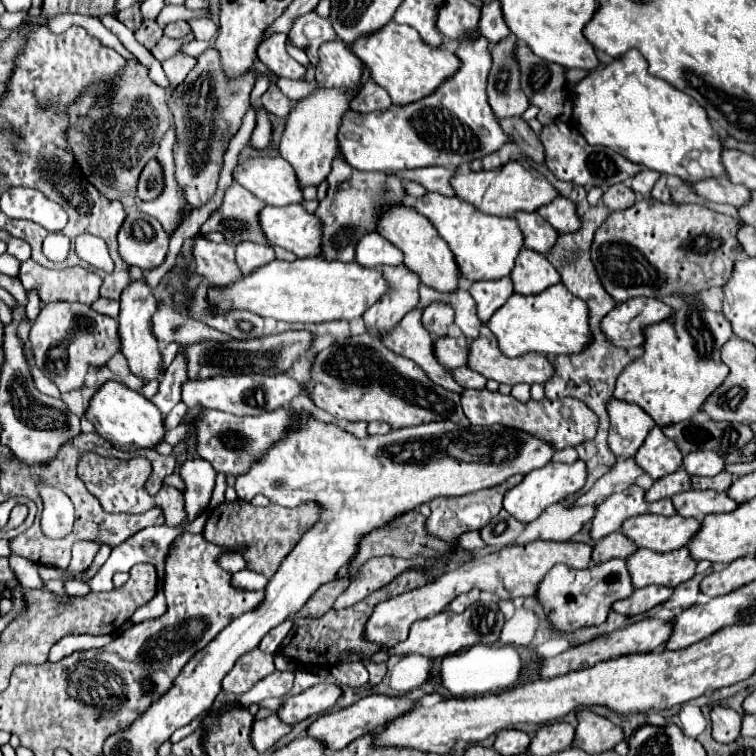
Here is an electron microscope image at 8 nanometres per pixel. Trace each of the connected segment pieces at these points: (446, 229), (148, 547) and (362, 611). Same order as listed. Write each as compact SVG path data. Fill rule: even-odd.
M426 193L416 201L414 207L436 227L440 237L448 243L466 281L474 283L484 279L500 279L512 273L514 261L524 247L524 235L516 219L484 215L474 209L472 203L458 197L444 197L440 193Z
M203 512L196 521L188 523L188 525L178 525L178 527L168 527L168 525L160 525L160 527L148 527L148 529L142 529L138 531L136 535L132 535L128 541L124 541L124 545L118 545L116 549L112 549L108 561L104 563L104 567L100 569L90 581L90 589L96 591L96 593L106 593L106 591L112 591L114 585L112 585L112 577L117 571L128 572L134 565L138 563L152 563L158 571L158 577L162 579L164 577L164 561L166 561L166 555L168 555L168 547L172 545L172 541L182 535L182 533L202 533L205 523L208 519L209 513Z
M406 571L402 573L400 577L396 577L396 581L392 581L390 585L386 585L384 589L380 591L374 591L372 595L368 595L364 601L352 605L352 607L346 607L346 609L340 609L340 611L328 611L324 617L318 617L318 619L312 619L312 617L306 617L306 619L294 619L294 629L292 633L284 639L284 643L280 645L278 653L284 653L288 655L290 659L296 659L300 663L320 663L320 655L324 653L324 665L334 665L340 661L340 655L348 653L348 651L356 651L358 655L372 655L372 653L378 653L380 649L374 645L374 643L368 643L364 641L364 625L372 613L372 609L390 599L390 597L396 597L404 591L410 591L410 589L416 589L416 587L422 587L426 585L428 579L426 579L426 571Z

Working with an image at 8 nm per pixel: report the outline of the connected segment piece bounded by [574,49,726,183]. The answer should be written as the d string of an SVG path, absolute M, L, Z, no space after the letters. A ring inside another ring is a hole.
M630 49L624 57L614 59L606 67L592 71L574 87L574 119L578 123L580 133L586 137L590 145L610 147L612 151L620 153L632 163L644 165L658 173L678 175L688 183L726 175L726 169L720 159L724 145L718 133L712 129L702 105L698 105L698 101L692 101L692 97L680 93L666 81L652 77L648 73L648 63L636 49Z

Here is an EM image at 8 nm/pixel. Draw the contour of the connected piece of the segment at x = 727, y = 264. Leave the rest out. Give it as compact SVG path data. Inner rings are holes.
M644 199L624 211L614 211L596 231L592 243L592 261L600 275L604 289L618 301L624 303L632 297L696 297L710 287L722 287L732 273L736 255L742 251L736 233L740 221L730 215L720 215L704 205L678 205Z

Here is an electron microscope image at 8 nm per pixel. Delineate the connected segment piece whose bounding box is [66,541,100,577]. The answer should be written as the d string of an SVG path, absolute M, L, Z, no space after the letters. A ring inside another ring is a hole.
M78 541L78 543L76 543L76 549L72 551L72 561L70 561L70 565L66 567L66 571L68 571L72 577L76 577L82 569L86 569L86 567L94 561L98 549L100 549L100 545L92 543L92 541Z

